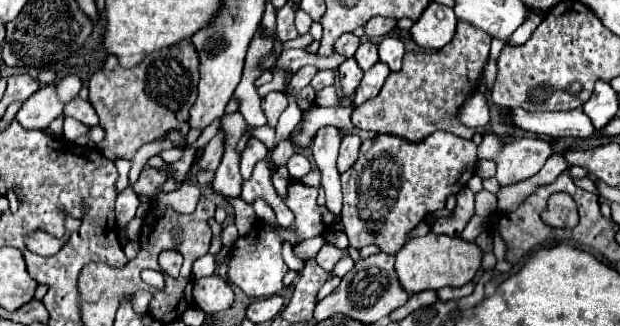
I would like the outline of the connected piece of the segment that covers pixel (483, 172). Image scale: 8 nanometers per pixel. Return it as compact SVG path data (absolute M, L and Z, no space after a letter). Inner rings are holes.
M480 159L476 165L475 174L480 178L490 178L496 175L496 163L492 160Z

